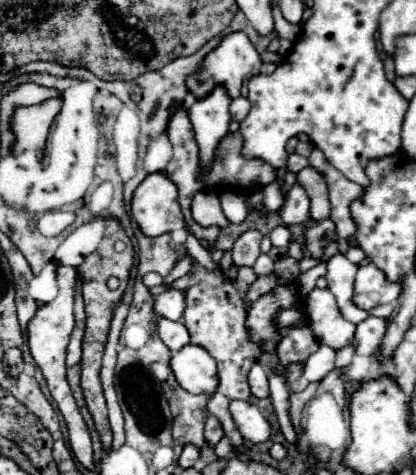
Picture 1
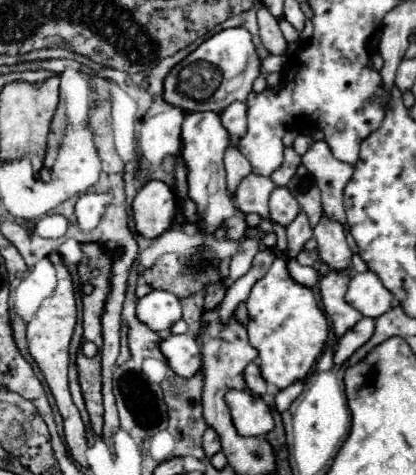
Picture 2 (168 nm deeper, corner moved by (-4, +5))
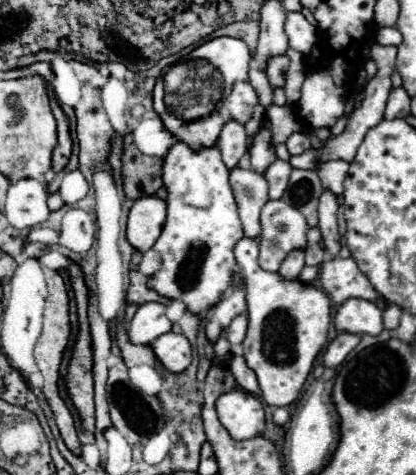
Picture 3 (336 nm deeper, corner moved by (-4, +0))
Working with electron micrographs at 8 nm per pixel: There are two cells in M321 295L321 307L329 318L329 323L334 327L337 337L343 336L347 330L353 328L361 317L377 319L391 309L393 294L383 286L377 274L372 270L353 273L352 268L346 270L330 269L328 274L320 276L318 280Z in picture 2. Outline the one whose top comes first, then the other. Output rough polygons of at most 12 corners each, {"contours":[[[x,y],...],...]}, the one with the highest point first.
{"contours":[[[352,268],[320,276],[321,307],[337,337],[362,317],[345,302]],[[372,270],[353,273],[345,302],[362,317],[391,309],[393,294]]]}

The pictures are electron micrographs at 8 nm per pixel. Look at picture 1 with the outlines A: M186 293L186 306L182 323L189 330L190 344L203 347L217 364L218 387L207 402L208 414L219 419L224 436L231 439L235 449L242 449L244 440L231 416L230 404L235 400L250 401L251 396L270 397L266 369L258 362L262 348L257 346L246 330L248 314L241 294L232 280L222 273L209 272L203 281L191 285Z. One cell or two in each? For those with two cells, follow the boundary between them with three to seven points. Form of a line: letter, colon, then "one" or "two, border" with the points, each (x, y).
A: two, border (257, 362), (249, 369), (247, 374), (248, 387), (252, 395)

